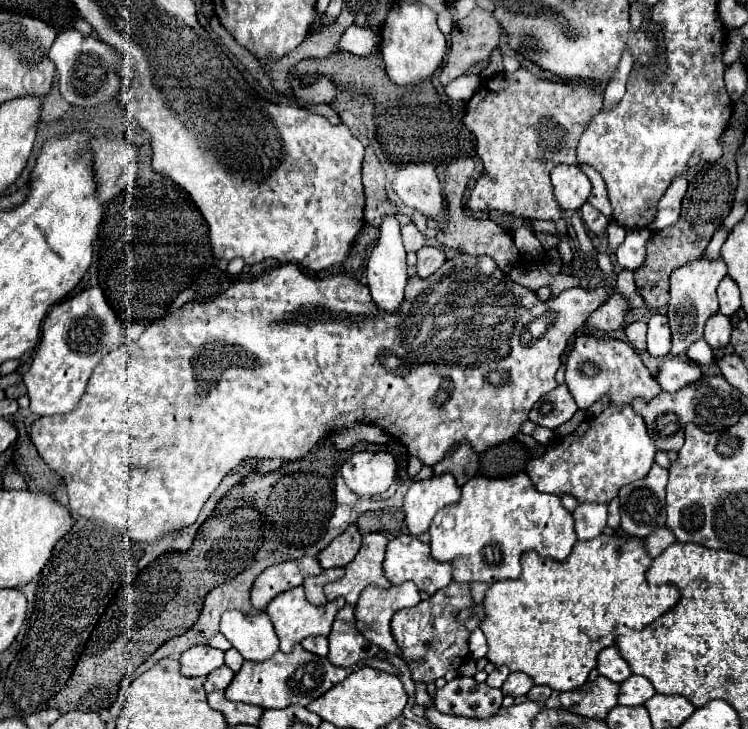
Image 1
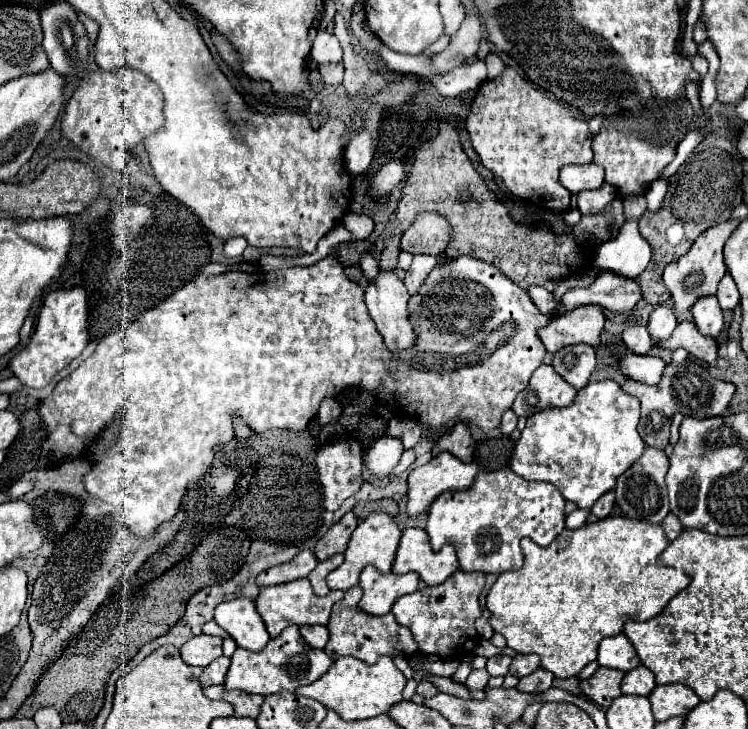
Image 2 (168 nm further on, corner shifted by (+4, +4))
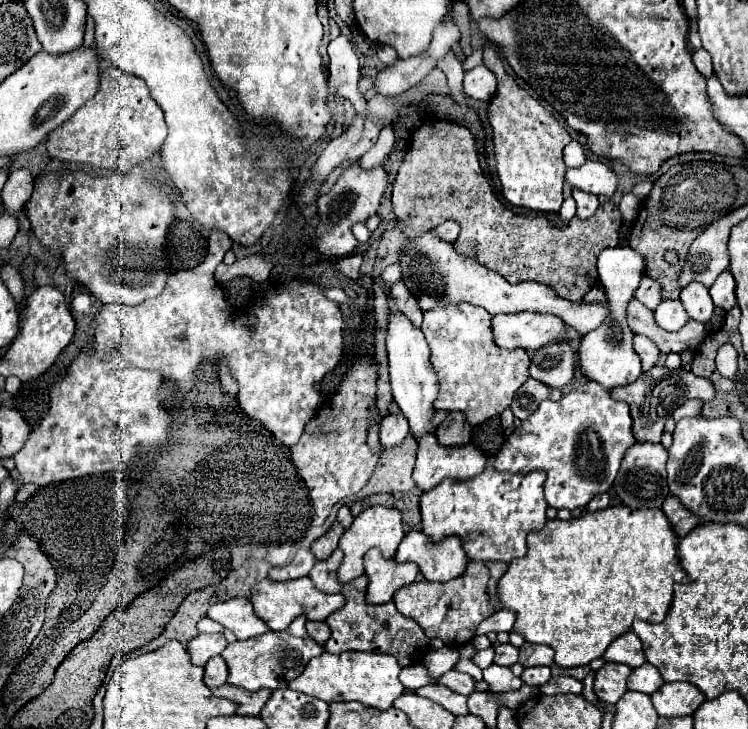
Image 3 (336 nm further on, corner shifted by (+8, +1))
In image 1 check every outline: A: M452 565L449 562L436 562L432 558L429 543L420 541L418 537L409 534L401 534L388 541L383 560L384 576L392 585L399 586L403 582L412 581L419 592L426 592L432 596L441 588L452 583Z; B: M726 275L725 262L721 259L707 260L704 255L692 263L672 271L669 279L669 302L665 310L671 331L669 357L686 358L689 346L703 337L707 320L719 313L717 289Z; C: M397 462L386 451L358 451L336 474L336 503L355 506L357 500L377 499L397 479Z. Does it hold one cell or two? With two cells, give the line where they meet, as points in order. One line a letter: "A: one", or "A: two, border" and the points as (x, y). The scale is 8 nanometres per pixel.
A: one
B: one
C: two, border (340, 472), (344, 483), (359, 497)

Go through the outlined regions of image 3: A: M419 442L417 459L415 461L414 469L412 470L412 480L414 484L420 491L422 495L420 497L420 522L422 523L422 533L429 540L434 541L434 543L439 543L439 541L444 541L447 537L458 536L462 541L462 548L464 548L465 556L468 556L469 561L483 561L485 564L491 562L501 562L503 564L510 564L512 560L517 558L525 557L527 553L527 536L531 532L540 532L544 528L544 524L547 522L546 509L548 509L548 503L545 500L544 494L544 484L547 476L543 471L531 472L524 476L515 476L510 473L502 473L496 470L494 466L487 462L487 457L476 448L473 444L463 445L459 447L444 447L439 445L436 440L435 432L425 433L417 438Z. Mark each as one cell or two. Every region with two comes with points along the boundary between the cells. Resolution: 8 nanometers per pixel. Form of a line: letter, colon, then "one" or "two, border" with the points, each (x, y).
A: two, border (488, 463), (470, 479), (444, 479), (433, 488), (422, 492)

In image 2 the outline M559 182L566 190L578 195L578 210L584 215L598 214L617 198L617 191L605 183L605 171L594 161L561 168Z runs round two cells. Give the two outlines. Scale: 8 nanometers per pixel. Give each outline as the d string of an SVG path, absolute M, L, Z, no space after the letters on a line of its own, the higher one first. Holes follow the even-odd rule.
M594 161L583 165L566 165L561 168L559 182L573 194L600 189L605 184L605 171Z
M603 184L600 189L578 193L578 210L584 215L598 214L617 198L617 191L611 184Z

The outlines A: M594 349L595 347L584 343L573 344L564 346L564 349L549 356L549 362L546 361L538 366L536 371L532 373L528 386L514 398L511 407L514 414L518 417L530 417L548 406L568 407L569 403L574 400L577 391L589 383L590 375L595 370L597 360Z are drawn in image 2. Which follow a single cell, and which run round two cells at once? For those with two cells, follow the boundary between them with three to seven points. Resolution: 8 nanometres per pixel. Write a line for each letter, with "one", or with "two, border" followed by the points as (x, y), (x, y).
A: two, border (549, 361), (551, 367), (577, 390)

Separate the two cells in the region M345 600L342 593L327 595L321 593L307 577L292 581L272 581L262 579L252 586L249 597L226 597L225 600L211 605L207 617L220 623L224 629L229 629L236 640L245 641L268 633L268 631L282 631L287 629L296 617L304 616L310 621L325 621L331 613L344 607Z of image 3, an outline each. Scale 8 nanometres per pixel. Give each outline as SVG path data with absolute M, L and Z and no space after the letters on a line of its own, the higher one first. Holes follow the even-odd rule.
M307 577L292 581L272 581L262 579L252 586L250 601L253 611L270 631L282 631L287 629L291 621L296 617L304 616L310 621L325 621L331 613L344 607L345 600L342 593L327 595L321 593Z
M226 597L225 600L211 605L207 617L220 623L224 629L229 629L236 640L245 641L268 633L269 629L256 616L249 597Z

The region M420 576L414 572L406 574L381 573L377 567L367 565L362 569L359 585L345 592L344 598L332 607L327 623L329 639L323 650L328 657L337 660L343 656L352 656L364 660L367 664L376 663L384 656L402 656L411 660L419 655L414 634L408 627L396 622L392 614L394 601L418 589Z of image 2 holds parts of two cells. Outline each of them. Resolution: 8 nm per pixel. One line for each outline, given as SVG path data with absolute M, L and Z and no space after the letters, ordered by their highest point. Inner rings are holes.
M367 565L362 569L359 585L363 596L359 608L376 617L391 611L394 601L418 589L420 576L414 572L406 574L381 573L377 567Z
M360 585L352 586L345 592L344 598L341 598L340 602L336 602L332 607L331 616L327 623L329 639L323 648L326 655L333 660L343 656L352 656L364 660L367 664L376 663L378 658L384 656L402 656L409 661L415 655L419 655L413 632L408 627L398 624L392 611L379 617L364 613L359 608L362 596L363 590Z

